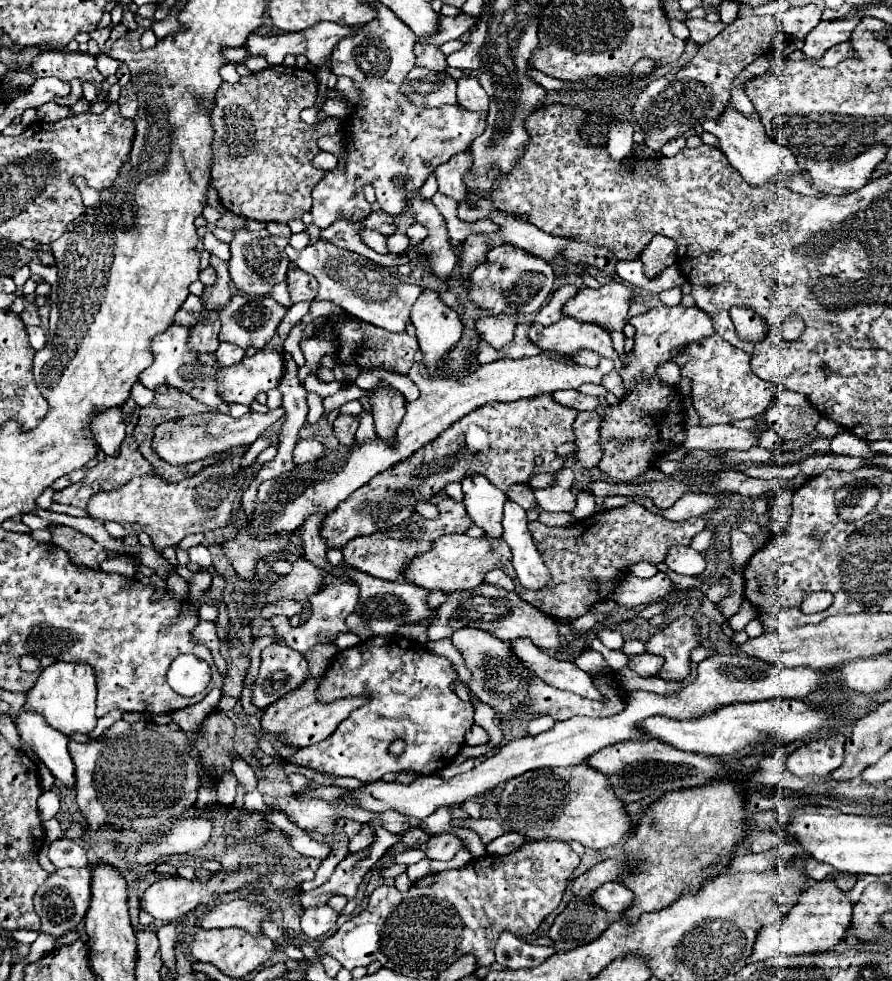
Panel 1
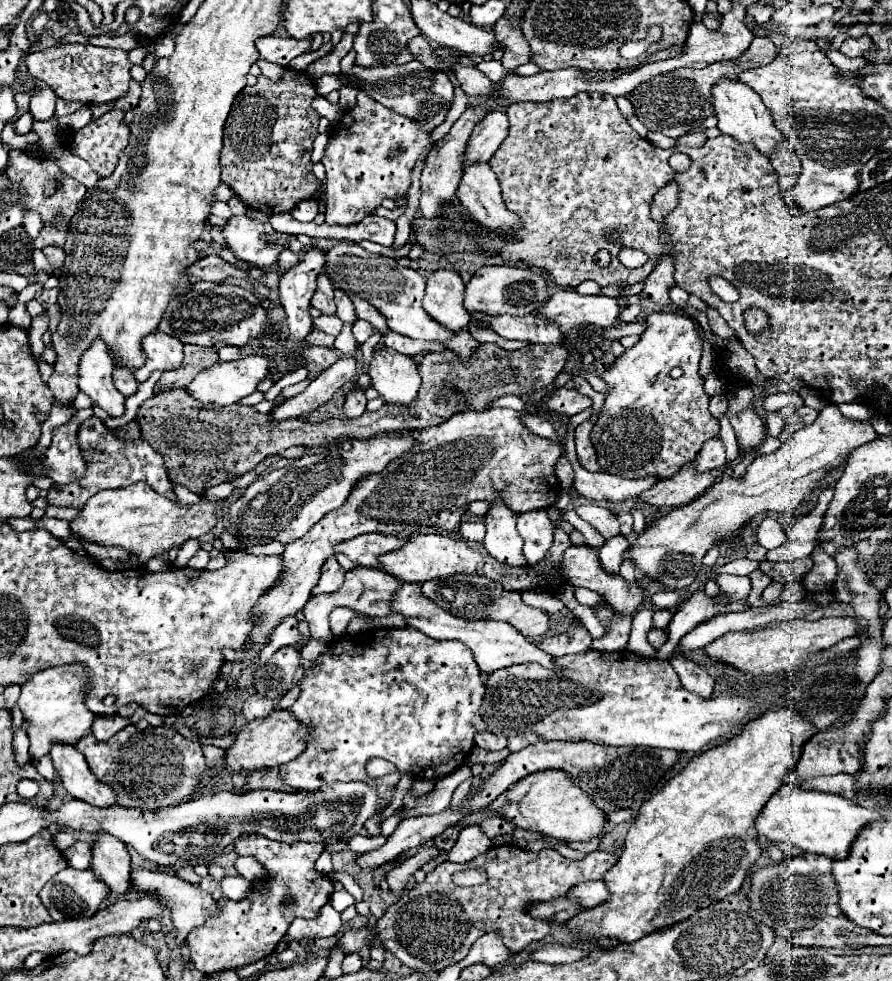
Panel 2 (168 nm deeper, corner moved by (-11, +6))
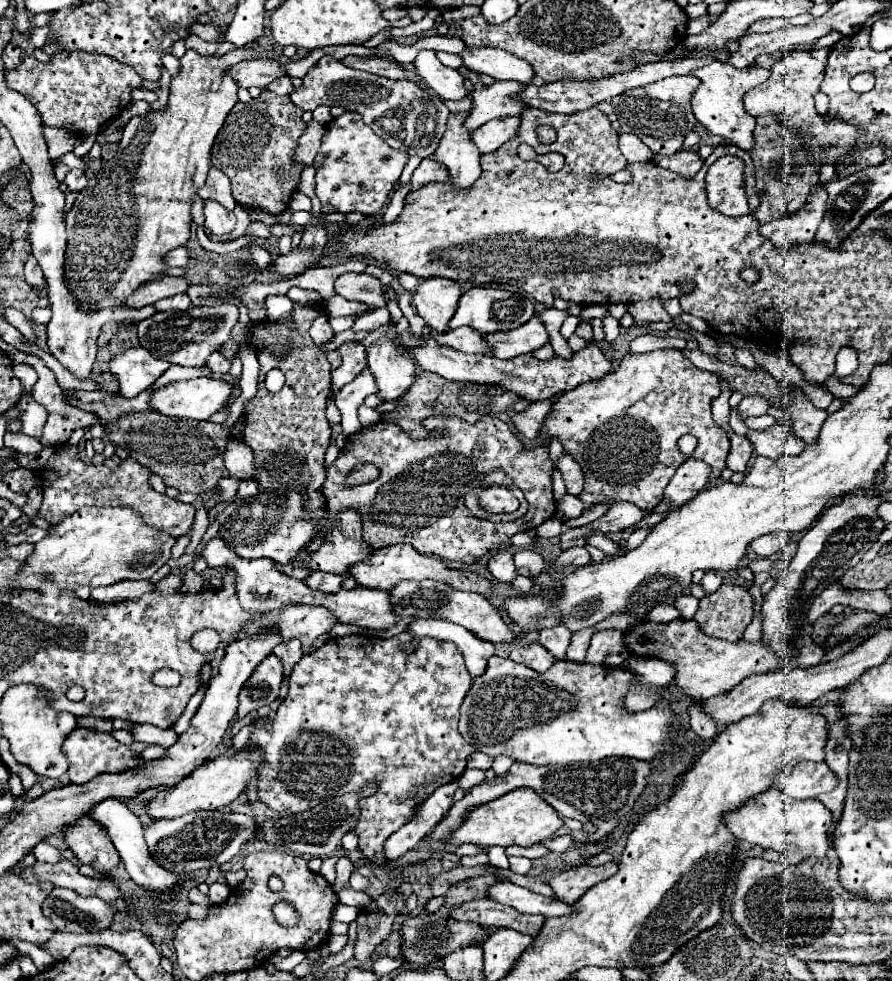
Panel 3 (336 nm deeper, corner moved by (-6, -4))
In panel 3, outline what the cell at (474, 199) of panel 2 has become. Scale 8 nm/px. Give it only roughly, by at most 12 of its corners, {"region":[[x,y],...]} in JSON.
{"region":[[450,112],[430,156],[444,164],[454,188],[480,178],[480,152],[464,128],[468,112]]}

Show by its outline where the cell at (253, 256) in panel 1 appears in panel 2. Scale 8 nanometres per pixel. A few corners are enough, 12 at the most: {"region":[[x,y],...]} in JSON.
{"region":[[231,216],[223,234],[235,256],[273,266],[291,234]]}

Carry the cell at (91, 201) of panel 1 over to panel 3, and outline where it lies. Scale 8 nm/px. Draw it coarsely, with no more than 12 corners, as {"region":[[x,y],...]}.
{"region":[[70,170],[64,182],[68,190],[86,188],[82,170]]}

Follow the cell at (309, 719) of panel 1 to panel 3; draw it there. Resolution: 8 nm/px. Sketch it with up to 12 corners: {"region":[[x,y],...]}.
{"region":[[258,750],[204,762],[146,806],[152,820],[228,806]]}

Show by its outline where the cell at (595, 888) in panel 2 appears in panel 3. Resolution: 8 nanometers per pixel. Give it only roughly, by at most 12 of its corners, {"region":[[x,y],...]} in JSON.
{"region":[[496,882],[486,898],[546,918],[572,912],[566,902],[528,888]]}

